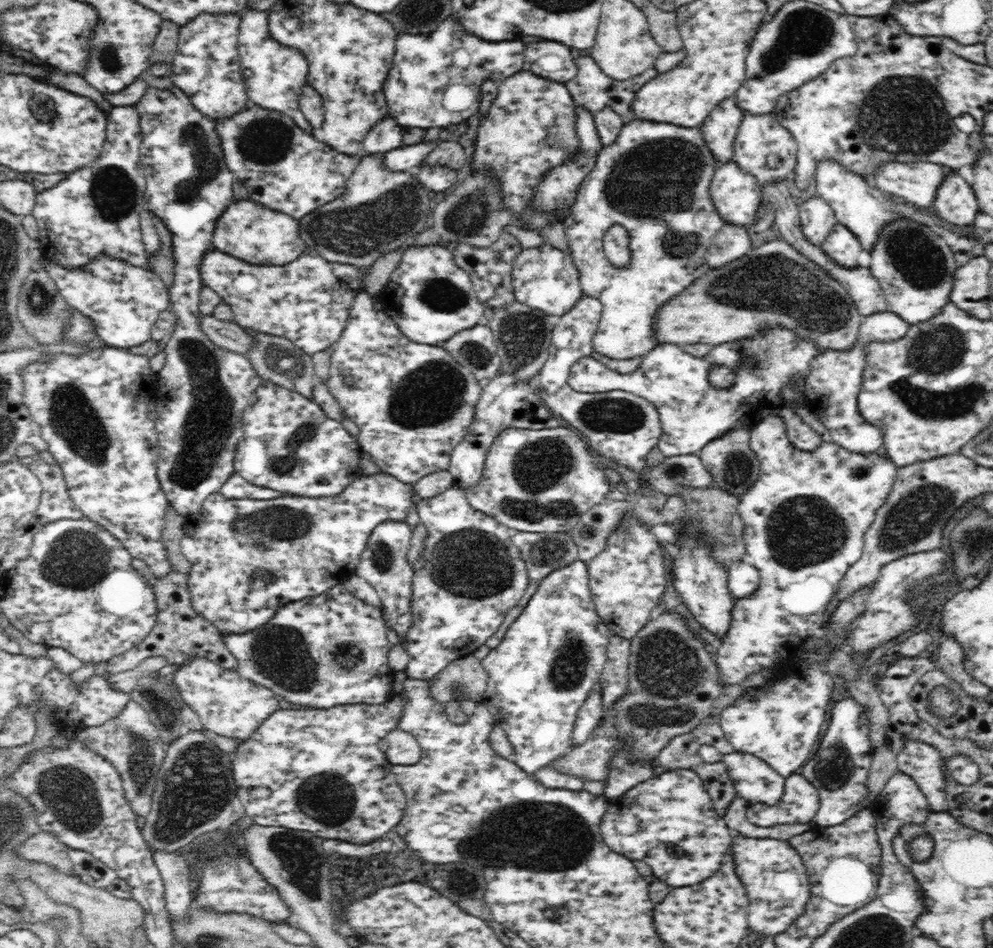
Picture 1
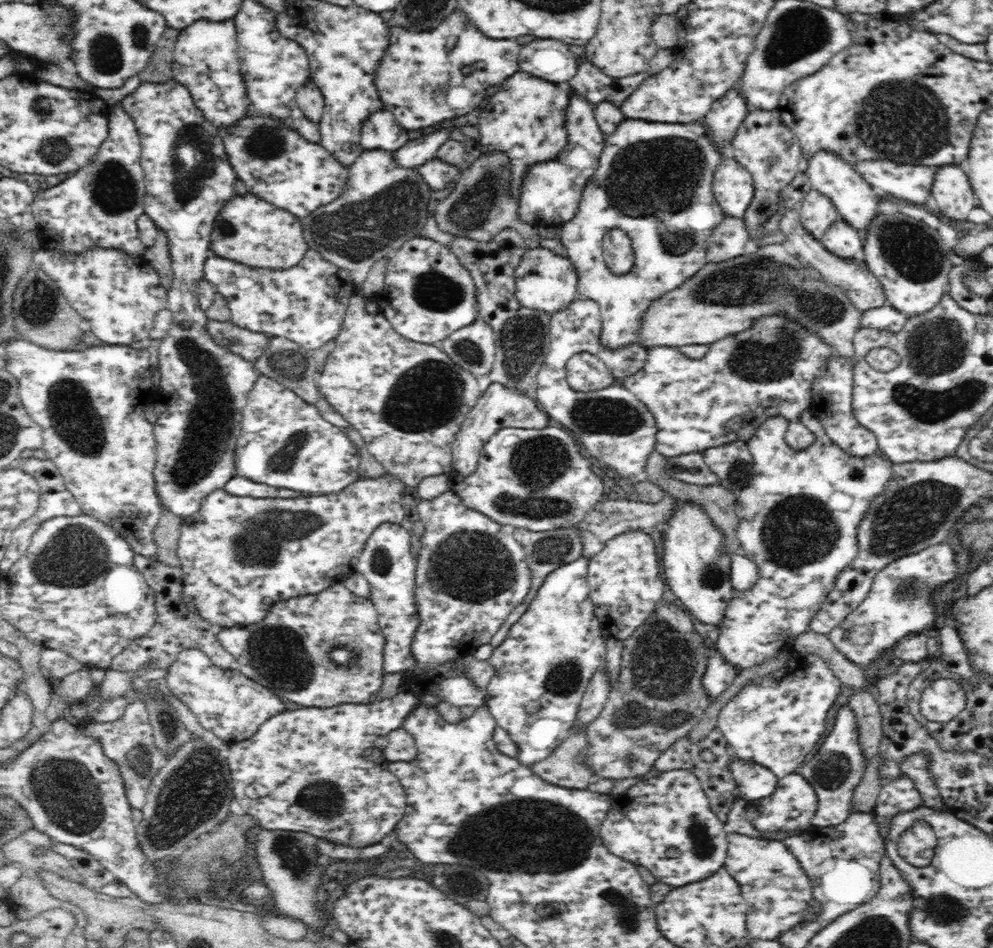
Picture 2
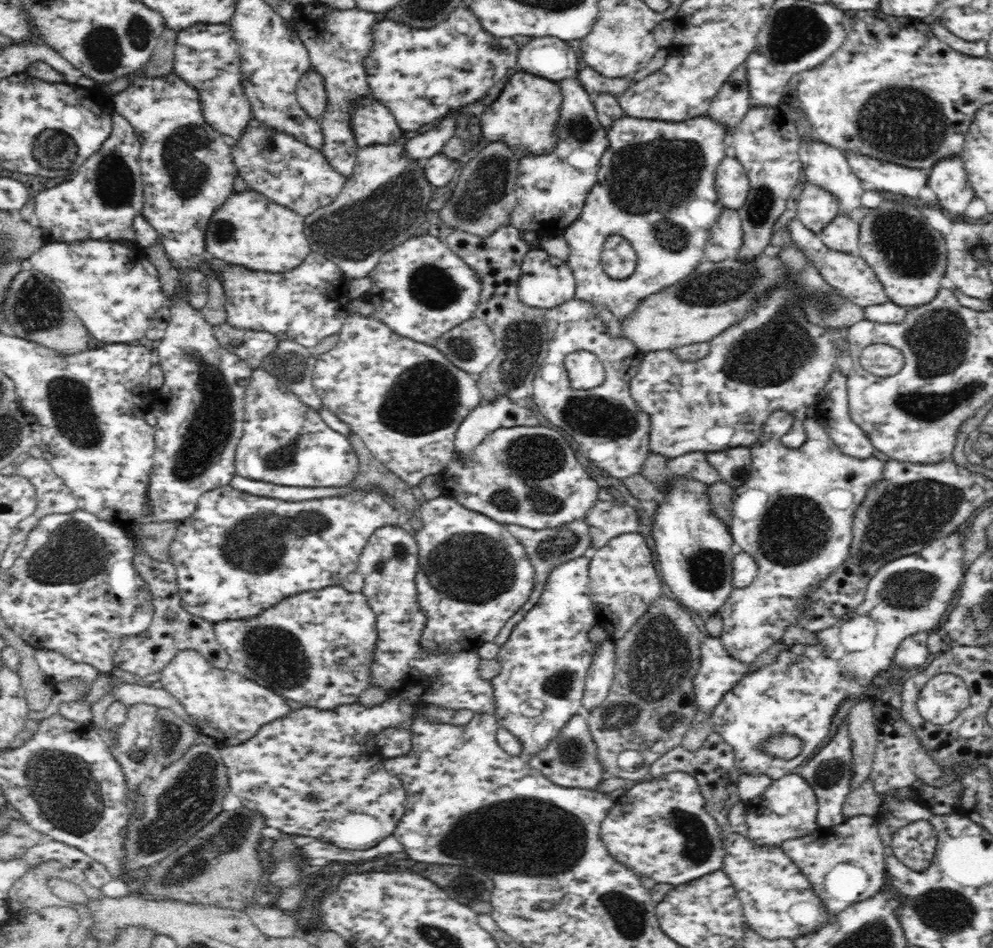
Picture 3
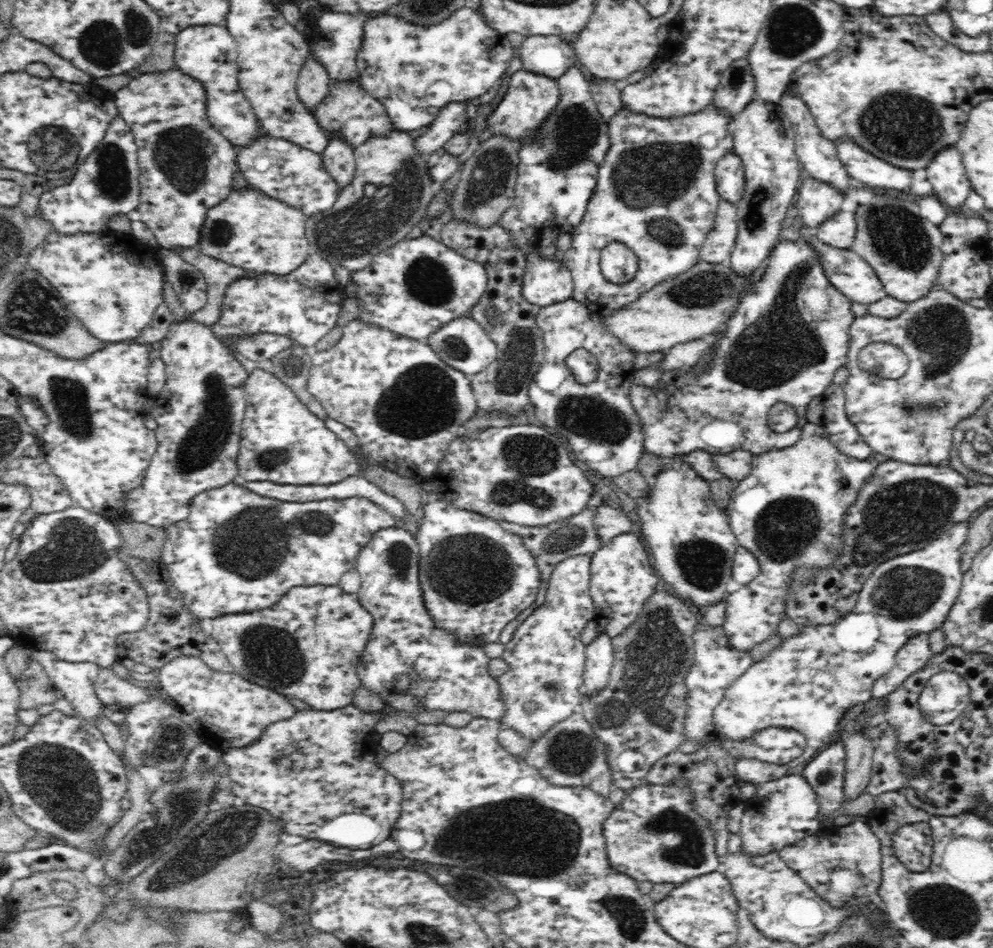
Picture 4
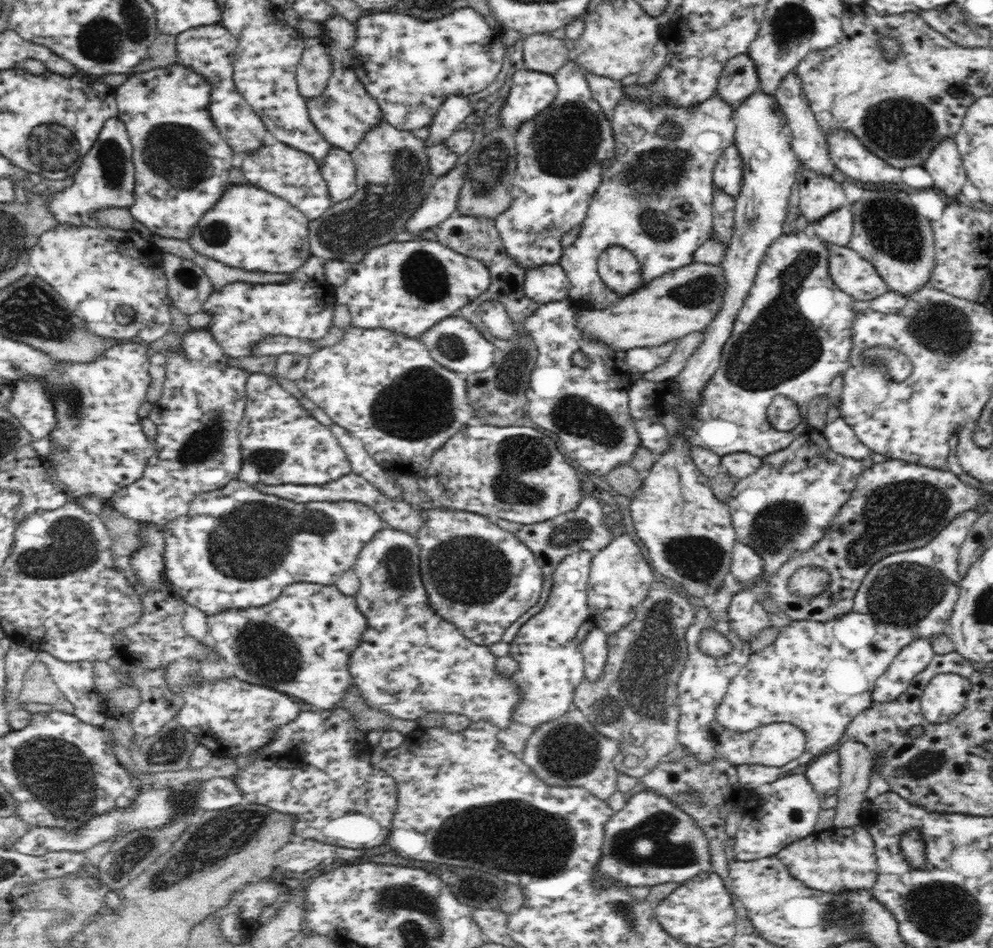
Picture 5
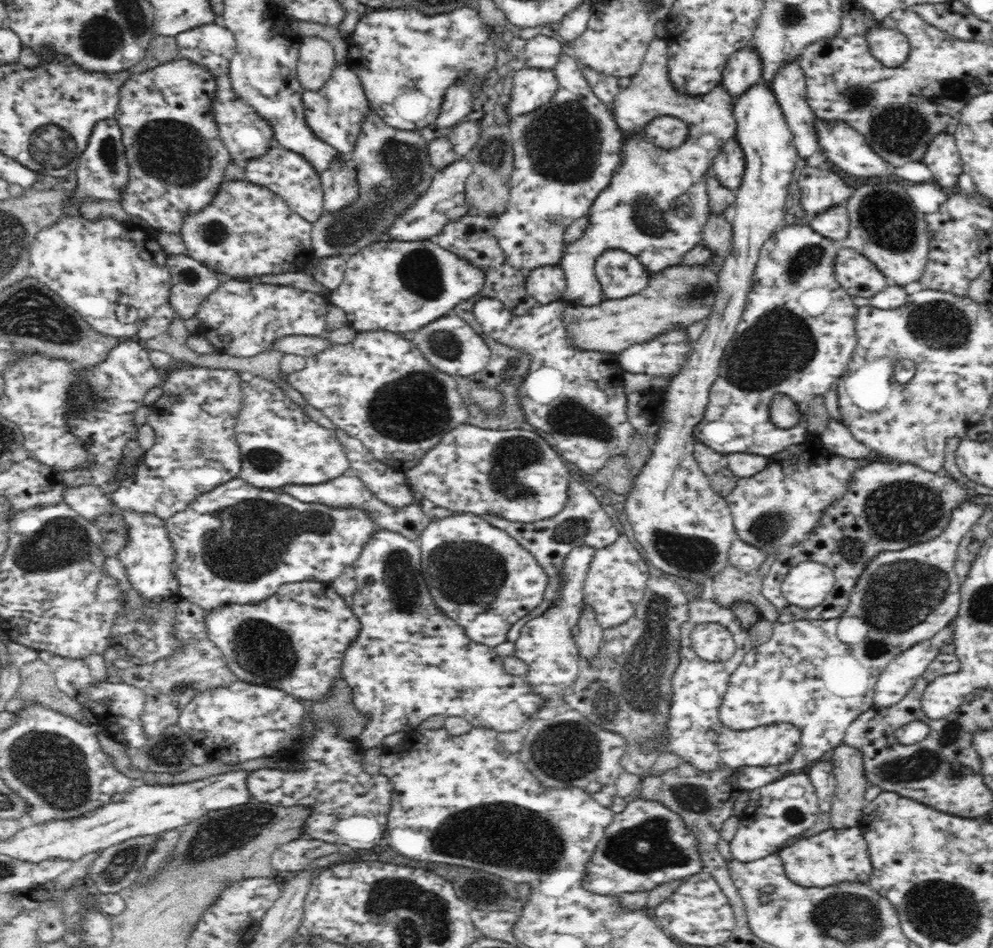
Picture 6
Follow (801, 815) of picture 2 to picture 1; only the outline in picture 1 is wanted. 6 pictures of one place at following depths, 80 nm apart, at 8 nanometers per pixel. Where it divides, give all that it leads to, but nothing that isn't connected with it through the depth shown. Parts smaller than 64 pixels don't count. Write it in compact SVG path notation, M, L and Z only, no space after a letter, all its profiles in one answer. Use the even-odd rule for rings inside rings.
M800 771L784 780L784 794L774 804L749 803L747 820L762 828L784 824L811 823L819 808L817 790L801 775Z

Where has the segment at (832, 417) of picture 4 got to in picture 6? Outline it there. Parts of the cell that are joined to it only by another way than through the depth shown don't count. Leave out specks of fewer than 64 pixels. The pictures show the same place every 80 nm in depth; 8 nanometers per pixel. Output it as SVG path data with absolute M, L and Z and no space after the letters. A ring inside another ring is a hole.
M831 420L824 432L819 434L822 444L834 454L849 458L866 458L872 451L859 440L856 440L852 433L841 421Z

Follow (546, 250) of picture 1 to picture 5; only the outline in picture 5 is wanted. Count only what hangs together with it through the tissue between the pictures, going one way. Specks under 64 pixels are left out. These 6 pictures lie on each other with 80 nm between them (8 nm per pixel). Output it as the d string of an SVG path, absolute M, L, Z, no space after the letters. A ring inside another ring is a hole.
M547 264L526 270L525 295L539 304L558 302L568 297L569 280L559 265Z

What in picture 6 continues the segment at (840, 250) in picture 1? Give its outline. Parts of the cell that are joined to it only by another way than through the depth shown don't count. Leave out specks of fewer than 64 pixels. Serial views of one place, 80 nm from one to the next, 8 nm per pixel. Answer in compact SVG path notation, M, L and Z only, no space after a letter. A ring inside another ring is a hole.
M844 204L836 205L810 217L809 225L830 240L844 240L848 236L850 217Z

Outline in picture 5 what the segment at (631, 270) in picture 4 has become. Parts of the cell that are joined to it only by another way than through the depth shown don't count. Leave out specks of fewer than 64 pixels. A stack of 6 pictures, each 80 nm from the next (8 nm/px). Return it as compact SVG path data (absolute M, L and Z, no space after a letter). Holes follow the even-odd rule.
M607 248L597 259L597 267L604 285L620 298L644 285L639 260L625 248Z

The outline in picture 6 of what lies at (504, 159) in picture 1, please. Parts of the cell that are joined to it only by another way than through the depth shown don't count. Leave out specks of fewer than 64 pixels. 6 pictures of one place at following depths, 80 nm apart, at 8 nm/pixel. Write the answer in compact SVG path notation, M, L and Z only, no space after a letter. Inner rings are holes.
M522 68L515 72L508 110L511 116L539 110L559 87L555 72L547 68Z

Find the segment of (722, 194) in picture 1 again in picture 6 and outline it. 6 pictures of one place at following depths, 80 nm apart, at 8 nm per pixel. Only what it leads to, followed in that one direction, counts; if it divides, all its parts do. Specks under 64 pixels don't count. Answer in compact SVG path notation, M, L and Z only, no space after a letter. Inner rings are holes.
M736 136L728 140L716 154L711 169L722 186L736 192L745 171L745 154Z

